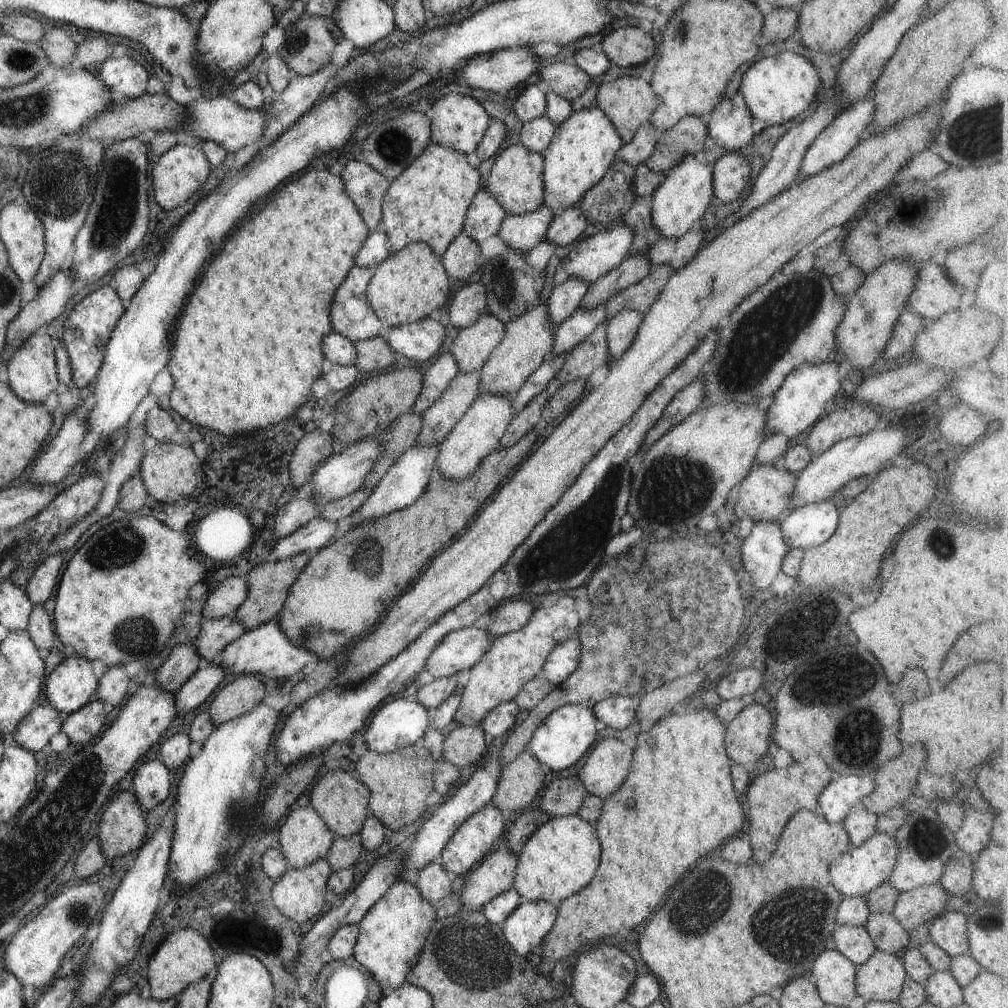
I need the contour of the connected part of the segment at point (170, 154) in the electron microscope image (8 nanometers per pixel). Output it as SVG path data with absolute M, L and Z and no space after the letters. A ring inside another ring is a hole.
M185 144L172 146L150 168L149 198L153 198L159 204L159 208L175 208L179 206L179 202L187 200L205 182L211 169L200 146L194 148L189 148Z

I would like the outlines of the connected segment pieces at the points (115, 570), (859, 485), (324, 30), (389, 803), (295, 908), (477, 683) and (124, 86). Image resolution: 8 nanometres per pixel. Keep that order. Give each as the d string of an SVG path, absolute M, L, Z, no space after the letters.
M130 514L124 519L110 522L99 528L93 536L89 536L87 542L69 558L69 562L61 570L61 576L58 576L59 584L55 588L55 605L53 608L52 623L54 632L57 634L57 638L59 638L61 644L64 646L69 644L80 657L89 659L90 661L93 659L100 660L108 668L115 665L124 665L126 662L135 660L135 658L140 658L142 661L147 660L147 656L159 654L159 651L164 647L167 639L174 631L177 619L182 620L191 586L203 580L205 573L212 563L207 557L201 556L195 550L192 538L185 531L174 531L154 517Z
M874 476L859 477L858 479L850 480L849 483L845 483L834 495L829 499L822 500L816 503L807 503L793 510L790 510L789 514L785 515L780 523L781 534L783 542L789 549L808 549L822 542L825 542L833 532L839 517L839 508L843 507L846 502L855 498L860 492L863 492L864 488L871 482Z
M303 13L293 24L284 28L283 40L276 53L295 76L310 75L329 62L333 46L341 40L341 31L331 17L309 16Z
M407 745L390 753L365 750L350 774L368 790L369 814L358 832L363 850L375 851L383 842L386 829L398 831L403 824L411 824L426 812L425 798L433 788L434 763L427 750L415 745Z
M325 859L316 860L309 866L300 869L287 869L270 888L272 905L293 923L305 923L321 913L324 901L328 896L326 880L331 874L331 867Z
M569 596L561 597L551 604L551 606L539 606L533 611L532 617L528 623L519 630L511 631L492 640L491 646L487 649L485 655L478 660L465 674L461 687L460 703L454 714L457 724L474 727L478 722L498 704L511 701L519 692L519 689L535 676L540 675L541 667L547 658L547 655L555 648L557 643L574 635L579 626L579 617L575 610L574 599Z
M126 55L109 57L96 68L94 73L108 88L110 98L115 103L143 95L149 74L145 68Z

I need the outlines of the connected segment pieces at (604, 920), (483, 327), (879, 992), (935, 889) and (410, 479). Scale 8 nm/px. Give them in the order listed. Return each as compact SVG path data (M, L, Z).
M697 702L689 708L685 708L678 713L672 713L665 718L662 722L656 722L652 726L639 732L636 736L637 746L632 750L630 771L627 773L625 780L621 783L621 786L612 792L609 796L602 799L602 805L600 808L600 815L595 820L593 826L597 840L601 844L601 864L593 876L593 880L587 884L587 888L578 890L575 894L568 896L561 900L556 906L556 915L549 932L542 938L537 949L540 954L537 962L537 970L539 973L545 976L549 976L551 969L555 966L557 960L563 961L571 952L575 950L581 950L581 946L585 942L591 942L591 940L609 940L616 938L615 932L619 932L625 926L625 929L639 929L645 922L645 918L653 912L653 908L661 906L663 898L667 896L667 890L705 854L709 854L713 848L719 848L727 838L739 835L739 830L743 826L743 813L741 806L737 803L737 794L733 794L732 780L730 777L730 763L724 747L724 732L725 725L714 715L714 712L710 709L707 710L702 706L699 706Z
M483 312L473 324L459 329L457 335L451 341L449 349L449 354L456 364L456 371L463 374L478 371L493 348L501 342L504 328L505 325L495 319L492 314Z
M875 949L856 967L854 991L864 1001L895 1001L906 980L899 955Z
M937 883L913 887L898 894L890 913L906 931L911 931L941 914L948 898Z
M416 443L403 451L399 458L381 476L372 488L361 506L358 506L350 515L351 527L362 522L378 519L390 512L399 510L411 504L424 490L427 483L434 476L437 445L417 445Z

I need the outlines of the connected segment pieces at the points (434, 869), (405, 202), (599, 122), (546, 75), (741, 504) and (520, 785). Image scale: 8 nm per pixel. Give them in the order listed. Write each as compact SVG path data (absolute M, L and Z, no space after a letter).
M435 860L418 870L417 881L414 883L419 896L429 904L449 895L451 882L455 880L452 872L447 872Z
M429 143L390 183L382 198L381 224L387 237L390 253L409 243L423 243L440 256L448 244L462 232L467 207L479 190L479 171L466 161L466 155L449 147Z
M591 106L586 109L573 111L561 124L558 124L551 142L542 152L542 181L543 196L542 203L551 209L554 216L557 216L562 210L571 207L577 203L604 174L607 168L616 158L617 151L621 148L622 142L620 136L616 133L615 127L611 121L599 110L597 106Z
M546 60L538 73L539 78L549 87L549 91L553 91L569 102L582 95L591 82L590 76L579 70L577 66L567 64L565 61L551 63Z
M761 465L751 468L748 475L743 478L735 488L738 498L734 505L729 507L738 519L750 518L754 523L759 521L775 521L790 510L790 496L796 481L796 476L783 471L774 465Z
M521 753L500 770L490 803L504 815L524 810L542 789L548 771L531 754Z

